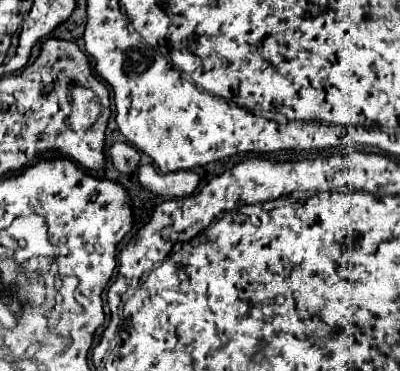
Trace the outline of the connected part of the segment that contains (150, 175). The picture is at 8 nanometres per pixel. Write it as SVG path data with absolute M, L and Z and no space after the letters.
M140 165L138 179L142 187L150 189L156 195L170 197L186 197L192 195L198 187L198 175L192 171L176 171L176 173L160 173L154 165Z

